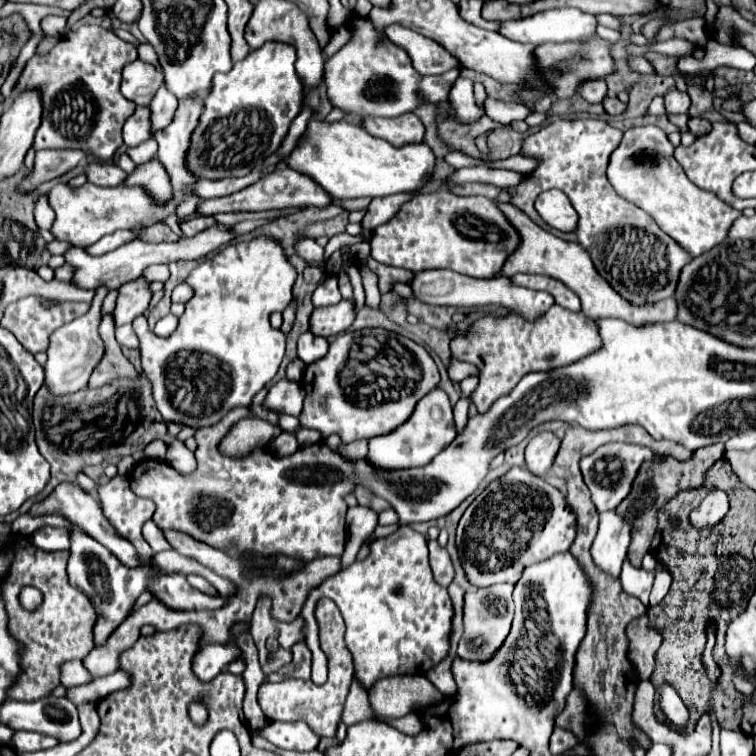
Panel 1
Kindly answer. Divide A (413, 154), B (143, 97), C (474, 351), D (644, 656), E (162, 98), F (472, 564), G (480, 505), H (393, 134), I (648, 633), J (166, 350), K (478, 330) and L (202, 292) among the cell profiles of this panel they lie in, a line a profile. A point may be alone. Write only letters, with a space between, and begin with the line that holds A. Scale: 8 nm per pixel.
A
B
C K
D I
E
F G
H
J L

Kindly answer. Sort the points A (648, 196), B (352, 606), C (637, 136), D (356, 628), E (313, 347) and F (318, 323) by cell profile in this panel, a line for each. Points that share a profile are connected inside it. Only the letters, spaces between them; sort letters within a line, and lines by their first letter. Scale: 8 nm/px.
A C
B D
E
F

